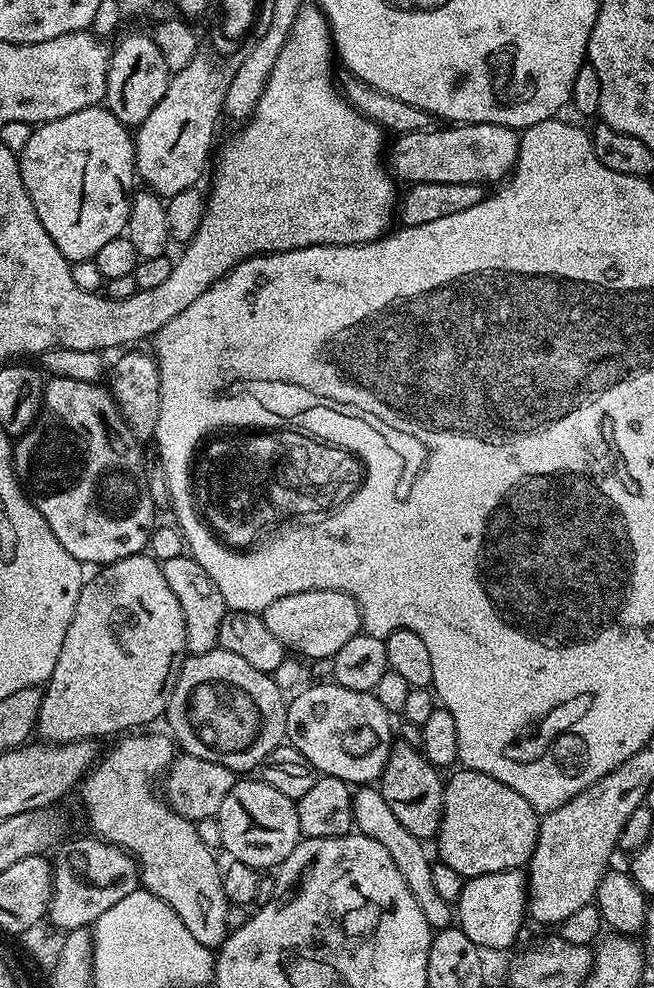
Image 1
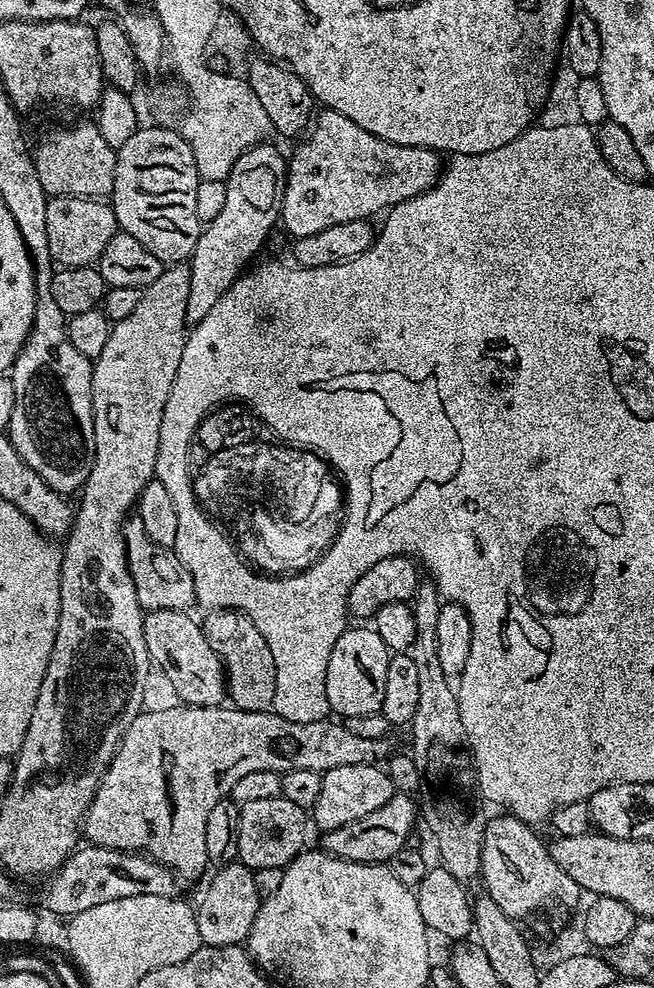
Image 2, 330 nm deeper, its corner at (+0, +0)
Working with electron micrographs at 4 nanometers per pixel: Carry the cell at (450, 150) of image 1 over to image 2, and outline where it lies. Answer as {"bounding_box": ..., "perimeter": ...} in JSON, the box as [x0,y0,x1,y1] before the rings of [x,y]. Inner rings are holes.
{"bounding_box":[280,108,442,238],"perimeter":[[[333,108],[317,111],[306,135],[297,144],[300,145],[293,150],[292,156],[290,152],[287,157],[288,177],[284,200],[280,204],[282,228],[292,238],[318,234],[318,230],[326,230],[326,226],[338,226],[338,222],[366,220],[376,218],[376,215],[379,217],[395,204],[430,190],[442,175],[442,156],[433,148],[398,146],[394,142],[386,142],[370,134],[370,130],[362,130],[358,122],[350,122],[346,114],[338,114],[338,110]]]}

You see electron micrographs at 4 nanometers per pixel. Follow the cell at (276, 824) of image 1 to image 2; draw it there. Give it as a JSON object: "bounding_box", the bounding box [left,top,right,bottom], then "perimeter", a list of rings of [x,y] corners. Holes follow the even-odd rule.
{"bounding_box":[238,796,310,869],"perimeter":[[[285,796],[266,798],[263,802],[246,802],[240,805],[238,818],[238,860],[247,868],[278,866],[285,869],[295,856],[305,851],[304,835],[310,829],[305,809],[294,806]]]}

